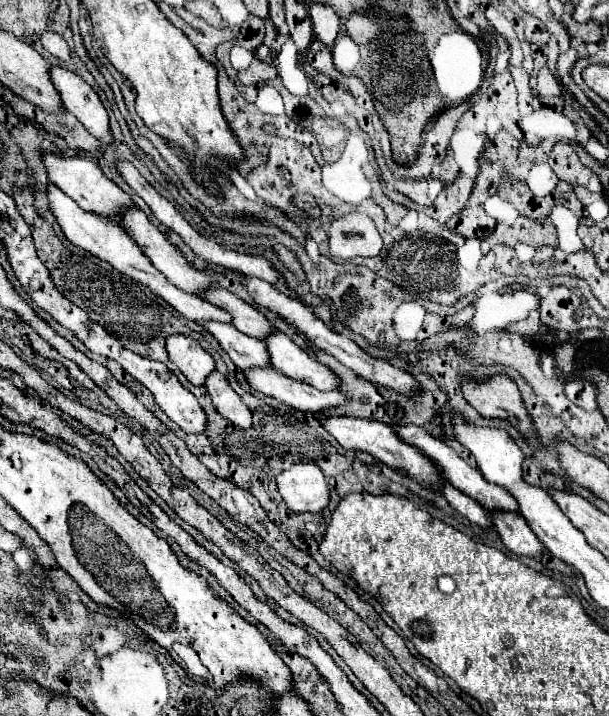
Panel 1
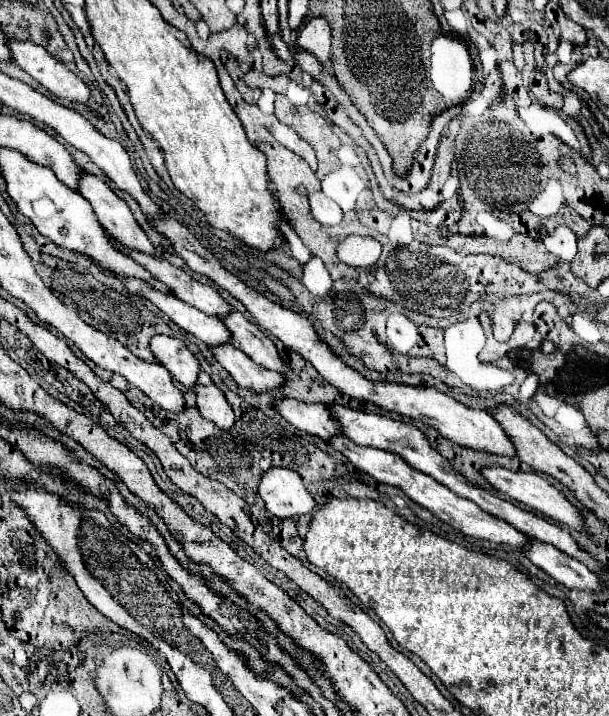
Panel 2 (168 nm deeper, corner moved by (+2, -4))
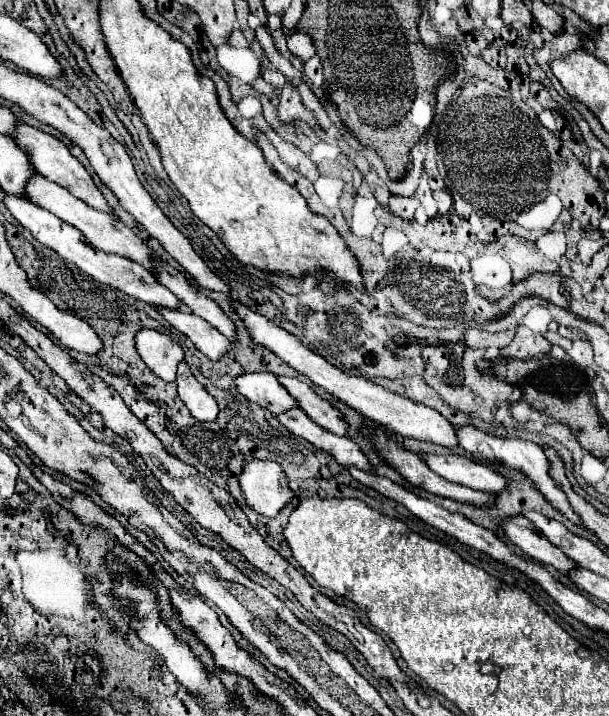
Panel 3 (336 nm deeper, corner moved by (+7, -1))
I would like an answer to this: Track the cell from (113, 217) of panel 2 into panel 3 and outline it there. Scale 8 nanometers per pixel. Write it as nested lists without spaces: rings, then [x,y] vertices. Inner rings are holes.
[[[22,123],[22,125],[16,127],[14,141],[30,155],[32,165],[36,167],[36,171],[38,171],[40,175],[46,175],[46,179],[50,179],[50,181],[54,181],[54,183],[58,183],[58,185],[62,185],[62,187],[66,187],[74,197],[82,199],[86,205],[90,205],[90,207],[94,207],[94,209],[98,209],[98,211],[106,211],[108,215],[116,215],[114,209],[108,205],[106,197],[100,193],[100,189],[98,189],[96,183],[92,181],[90,173],[84,169],[84,165],[70,153],[70,149],[68,149],[60,139],[56,139],[56,137],[52,137],[52,135],[46,135],[46,133],[42,133],[42,131],[38,131],[38,129],[34,129],[34,127]]]

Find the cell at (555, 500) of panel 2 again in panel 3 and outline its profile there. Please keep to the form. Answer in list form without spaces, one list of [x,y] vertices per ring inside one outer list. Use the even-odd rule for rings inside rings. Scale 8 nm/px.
[[[426,455],[424,461],[436,475],[476,491],[492,491],[498,495],[510,485],[504,475],[496,473],[486,463],[476,463],[460,455]]]

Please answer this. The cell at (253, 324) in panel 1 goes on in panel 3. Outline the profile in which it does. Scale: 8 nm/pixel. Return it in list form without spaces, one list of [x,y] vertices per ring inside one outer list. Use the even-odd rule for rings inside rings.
[[[34,175],[34,177],[28,181],[28,185],[26,185],[26,193],[28,193],[28,197],[30,197],[32,203],[44,207],[46,211],[58,215],[58,219],[62,219],[64,223],[70,223],[72,227],[76,227],[76,229],[86,237],[86,241],[88,241],[94,249],[128,257],[128,259],[136,261],[138,265],[146,267],[148,271],[154,271],[154,269],[158,267],[158,261],[160,261],[160,259],[156,257],[156,253],[154,253],[148,245],[144,245],[144,243],[132,233],[132,229],[128,229],[128,227],[126,227],[122,221],[118,221],[116,217],[110,217],[110,215],[106,215],[106,213],[102,213],[102,211],[96,211],[96,209],[88,207],[86,203],[82,203],[82,201],[76,199],[76,197],[72,197],[66,189],[62,189],[60,185],[48,181],[46,177]]]

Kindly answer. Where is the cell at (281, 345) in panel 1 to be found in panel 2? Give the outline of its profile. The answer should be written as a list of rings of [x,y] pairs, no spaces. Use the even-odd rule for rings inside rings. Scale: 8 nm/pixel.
[[[231,310],[231,314],[221,322],[229,330],[233,344],[241,348],[253,362],[275,372],[287,372],[287,364],[279,358],[275,344],[259,330],[259,326],[251,324],[241,312]]]

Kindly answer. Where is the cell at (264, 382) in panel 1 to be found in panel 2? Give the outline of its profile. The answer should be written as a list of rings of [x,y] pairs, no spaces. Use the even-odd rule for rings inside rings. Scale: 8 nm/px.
[[[229,342],[227,344],[211,346],[211,352],[213,352],[215,360],[243,388],[249,388],[253,392],[269,392],[269,390],[279,388],[283,384],[279,372],[267,370],[267,368],[251,362],[251,358],[247,358],[237,346],[233,346]]]

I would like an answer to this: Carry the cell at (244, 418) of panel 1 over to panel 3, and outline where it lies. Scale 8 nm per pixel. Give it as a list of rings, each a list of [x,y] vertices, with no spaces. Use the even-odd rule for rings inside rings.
[[[182,361],[178,365],[178,395],[184,401],[184,405],[190,409],[192,417],[198,421],[216,421],[218,419],[218,403],[208,393],[208,389],[192,375],[190,367]]]

